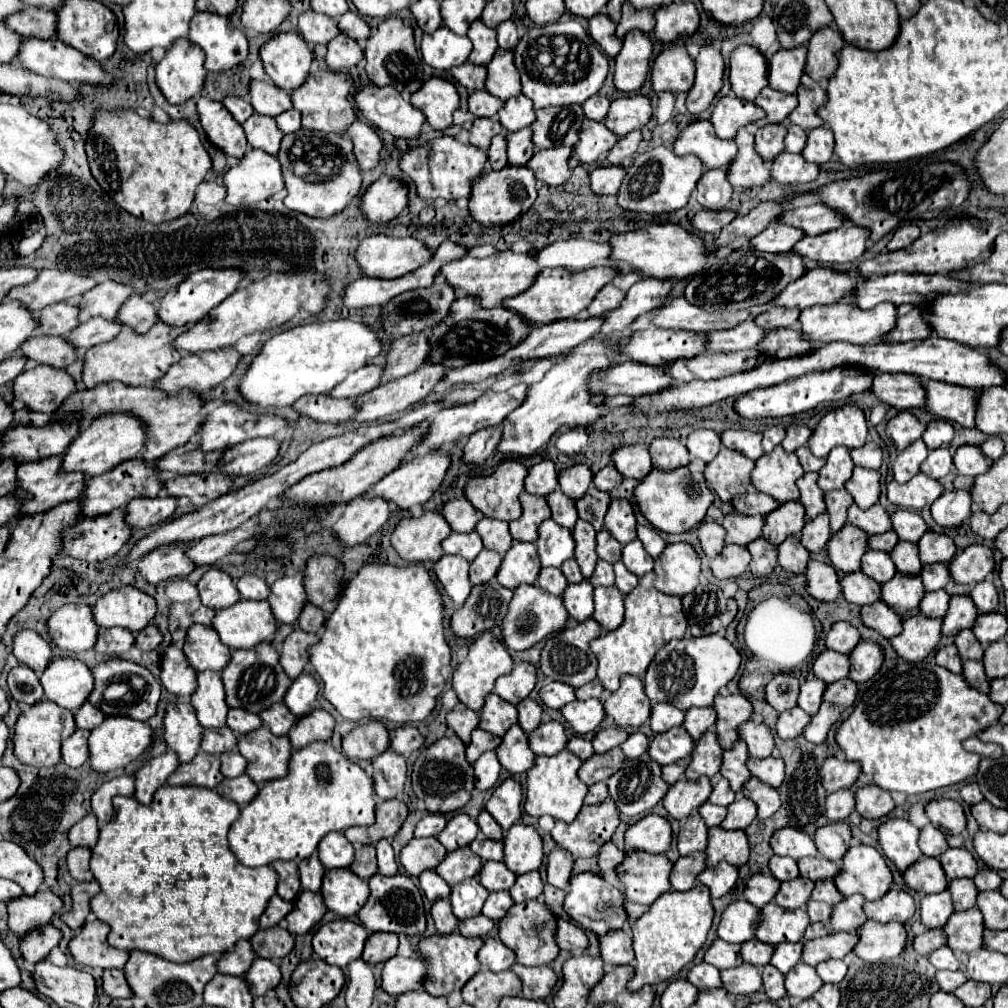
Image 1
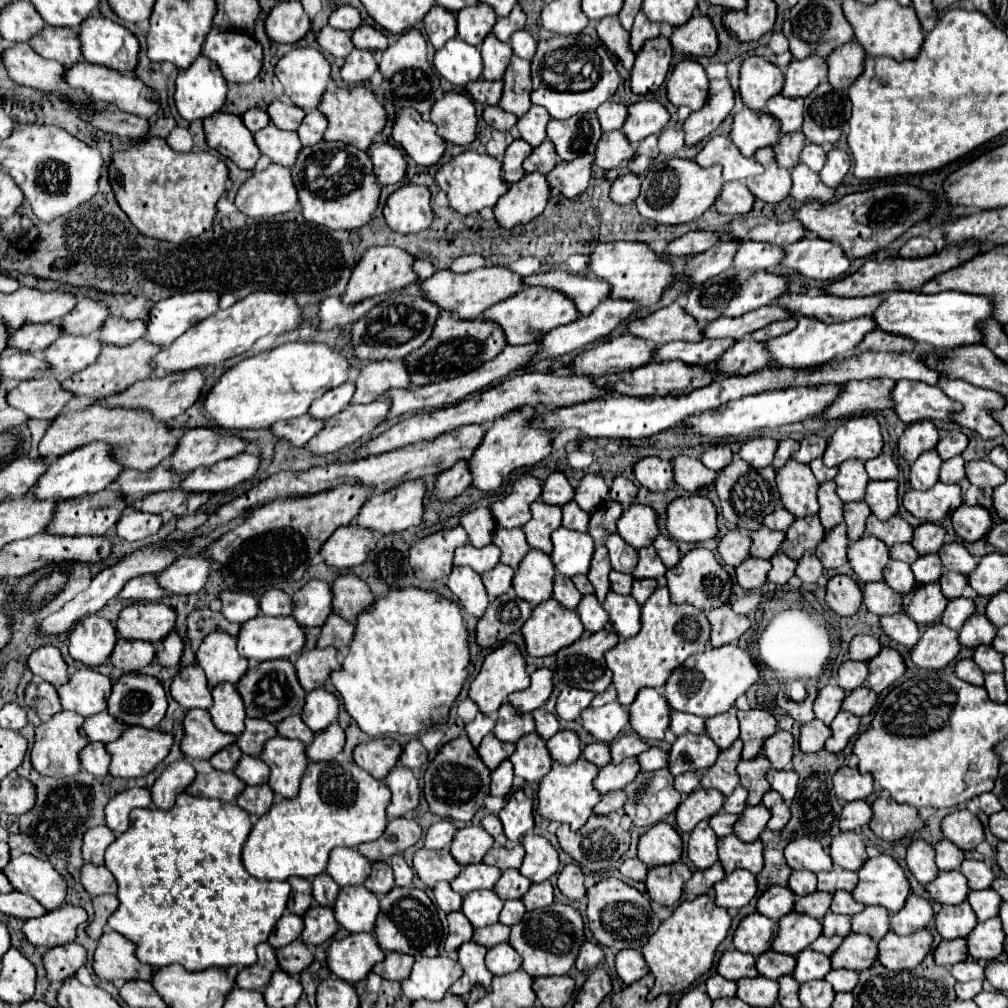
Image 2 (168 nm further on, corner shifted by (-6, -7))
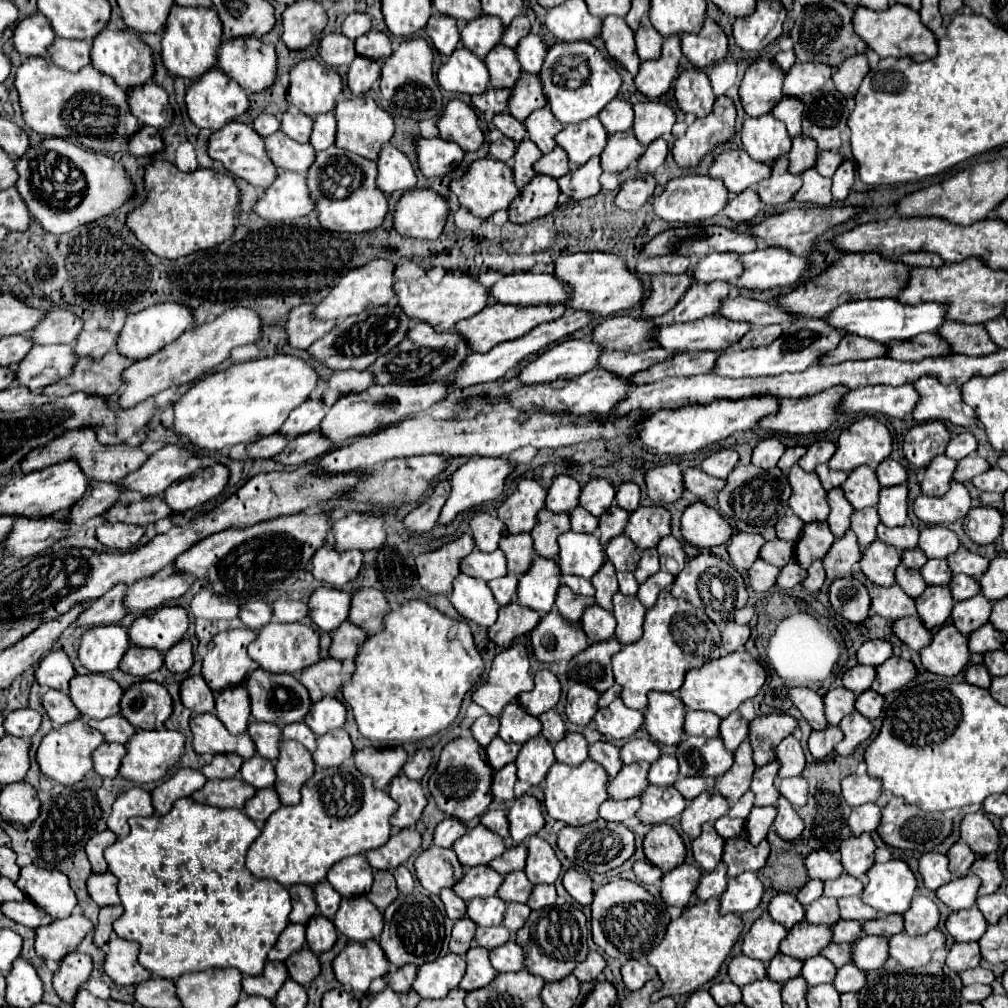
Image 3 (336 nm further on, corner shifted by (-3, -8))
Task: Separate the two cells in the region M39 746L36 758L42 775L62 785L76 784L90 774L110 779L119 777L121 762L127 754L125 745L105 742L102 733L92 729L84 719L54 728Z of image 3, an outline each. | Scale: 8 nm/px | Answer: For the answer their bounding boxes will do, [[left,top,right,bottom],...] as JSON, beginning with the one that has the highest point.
[[36,719,104,785],[92,742,127,779]]

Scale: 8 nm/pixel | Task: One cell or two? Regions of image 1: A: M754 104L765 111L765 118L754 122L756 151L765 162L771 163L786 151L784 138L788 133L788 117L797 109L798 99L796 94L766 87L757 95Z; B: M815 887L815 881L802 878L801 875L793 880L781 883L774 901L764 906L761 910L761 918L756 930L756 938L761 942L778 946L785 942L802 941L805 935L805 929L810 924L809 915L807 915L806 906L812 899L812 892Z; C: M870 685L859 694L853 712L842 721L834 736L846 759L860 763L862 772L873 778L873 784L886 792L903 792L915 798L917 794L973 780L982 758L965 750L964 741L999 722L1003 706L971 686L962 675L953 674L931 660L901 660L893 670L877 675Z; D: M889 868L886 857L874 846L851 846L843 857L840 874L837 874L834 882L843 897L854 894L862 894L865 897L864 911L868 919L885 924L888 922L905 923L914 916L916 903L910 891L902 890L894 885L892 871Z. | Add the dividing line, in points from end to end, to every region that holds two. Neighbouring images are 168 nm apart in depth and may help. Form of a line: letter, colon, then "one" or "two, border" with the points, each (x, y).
A: two, border (786, 123), (769, 123), (755, 128)
B: two, border (773, 901), (789, 909), (805, 908)
C: one
D: two, border (894, 886), (880, 898), (866, 901)

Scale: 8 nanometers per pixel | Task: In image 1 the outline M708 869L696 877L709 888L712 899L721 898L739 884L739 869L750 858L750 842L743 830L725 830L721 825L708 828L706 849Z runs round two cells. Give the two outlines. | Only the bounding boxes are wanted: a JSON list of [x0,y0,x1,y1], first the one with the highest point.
[[707,825,750,869],[696,862,739,899]]

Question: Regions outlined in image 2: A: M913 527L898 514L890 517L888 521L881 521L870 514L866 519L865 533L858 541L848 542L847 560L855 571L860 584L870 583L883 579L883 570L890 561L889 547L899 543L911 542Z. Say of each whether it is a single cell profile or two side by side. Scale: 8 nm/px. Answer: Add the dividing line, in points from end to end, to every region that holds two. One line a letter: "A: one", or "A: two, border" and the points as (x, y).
A: two, border (865, 533), (873, 534), (888, 547)

